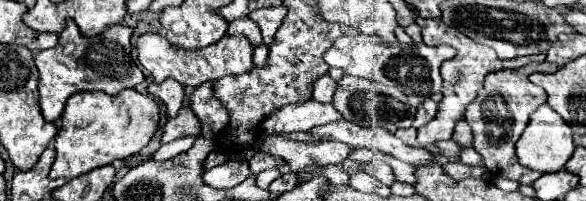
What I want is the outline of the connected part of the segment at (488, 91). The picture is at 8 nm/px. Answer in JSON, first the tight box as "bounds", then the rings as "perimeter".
{"bounds":[465,68,545,184],"perimeter":[[[527,68],[521,70],[501,70],[485,76],[485,84],[481,94],[467,106],[465,118],[473,128],[473,146],[483,158],[483,166],[493,176],[503,176],[515,180],[519,184],[533,184],[541,174],[529,172],[519,166],[515,156],[515,142],[519,140],[521,132],[525,130],[529,116],[545,104],[545,90],[529,82]]]}

